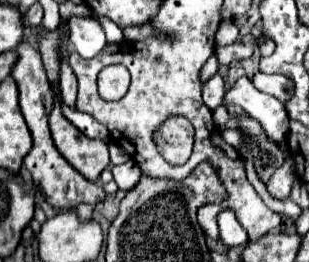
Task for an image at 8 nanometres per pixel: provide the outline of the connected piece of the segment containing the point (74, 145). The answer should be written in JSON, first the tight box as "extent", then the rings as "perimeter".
{"extent":[49,106,109,182],"perimeter":[[[53,106],[53,112],[49,116],[51,136],[61,152],[61,156],[87,180],[95,182],[99,174],[109,166],[109,138],[87,138],[85,134],[79,134],[71,122],[59,114],[59,106]]]}

